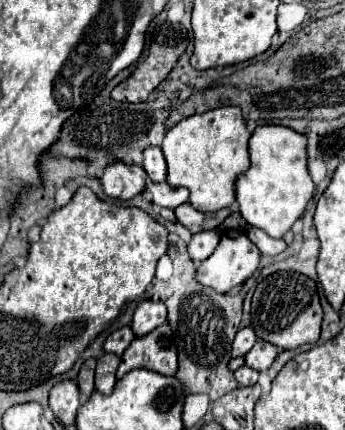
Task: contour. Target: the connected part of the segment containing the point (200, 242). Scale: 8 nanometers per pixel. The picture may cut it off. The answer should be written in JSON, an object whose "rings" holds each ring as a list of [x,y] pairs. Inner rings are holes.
{"rings":[[[207,230],[207,232],[193,234],[193,238],[189,242],[189,256],[191,256],[191,260],[197,264],[197,262],[203,262],[205,258],[209,258],[213,254],[213,250],[217,248],[219,238],[221,236],[219,236],[217,230]]]}

